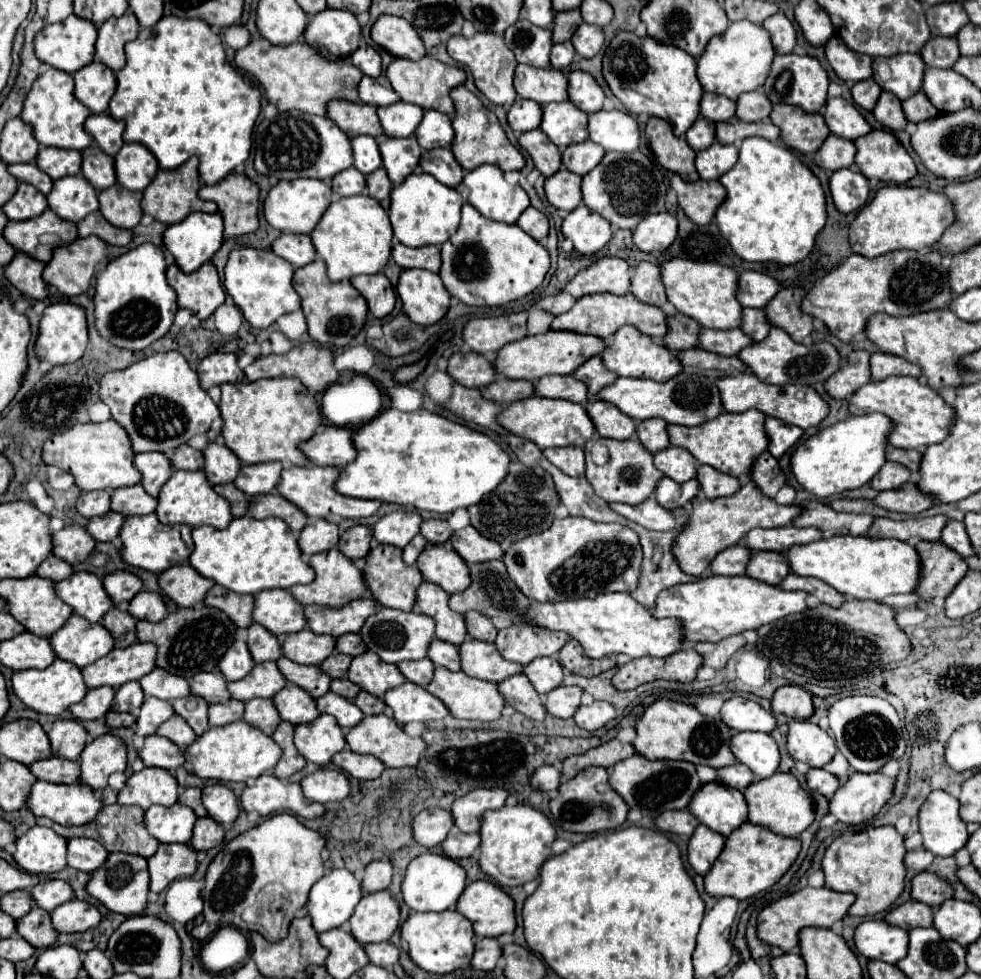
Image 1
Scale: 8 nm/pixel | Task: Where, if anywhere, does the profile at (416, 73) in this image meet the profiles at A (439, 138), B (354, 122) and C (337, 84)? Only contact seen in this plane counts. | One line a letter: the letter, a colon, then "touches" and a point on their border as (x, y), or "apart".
A: touches (440, 111)
B: apart
C: apart

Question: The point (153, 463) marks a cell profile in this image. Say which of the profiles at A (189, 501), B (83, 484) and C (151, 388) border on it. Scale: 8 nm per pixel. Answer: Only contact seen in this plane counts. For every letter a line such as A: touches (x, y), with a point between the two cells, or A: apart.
A: touches (163, 483)
B: touches (136, 469)
C: touches (153, 451)

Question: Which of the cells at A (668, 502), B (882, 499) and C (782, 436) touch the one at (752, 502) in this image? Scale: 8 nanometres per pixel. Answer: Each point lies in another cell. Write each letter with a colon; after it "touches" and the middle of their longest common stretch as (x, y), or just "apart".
A: touches (692, 499)
B: apart
C: apart

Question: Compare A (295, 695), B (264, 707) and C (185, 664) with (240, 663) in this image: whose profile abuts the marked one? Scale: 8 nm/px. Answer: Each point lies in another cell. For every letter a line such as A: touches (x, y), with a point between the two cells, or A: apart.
A: apart
B: apart
C: touches (223, 655)

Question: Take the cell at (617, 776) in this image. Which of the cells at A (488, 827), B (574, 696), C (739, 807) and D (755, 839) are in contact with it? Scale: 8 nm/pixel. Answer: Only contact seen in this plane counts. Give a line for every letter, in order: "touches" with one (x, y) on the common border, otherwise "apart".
A: apart
B: apart
C: touches (692, 796)
D: apart

